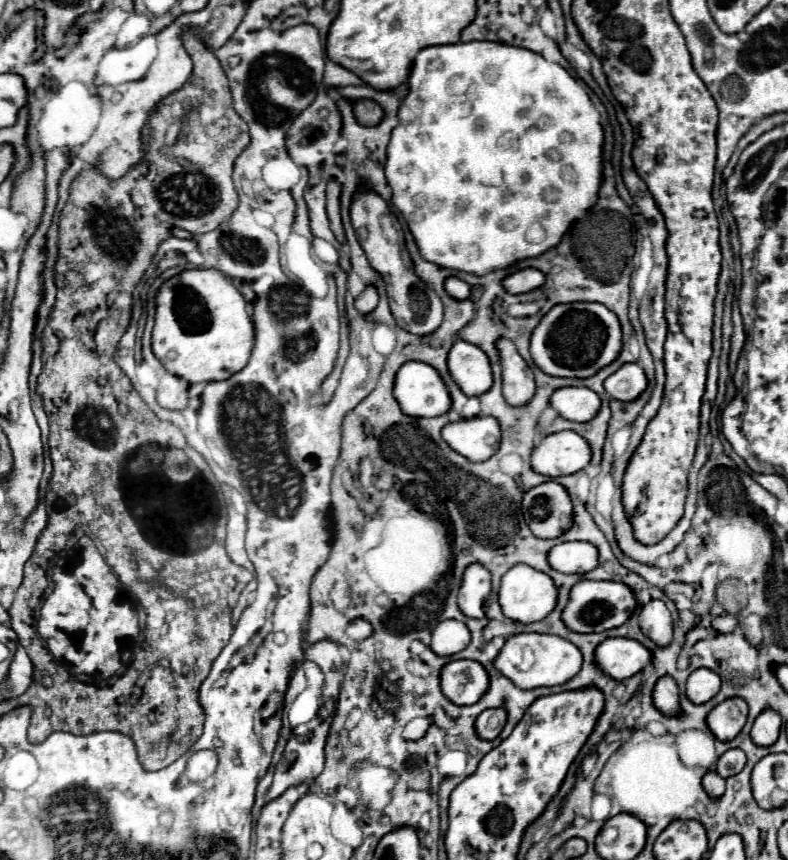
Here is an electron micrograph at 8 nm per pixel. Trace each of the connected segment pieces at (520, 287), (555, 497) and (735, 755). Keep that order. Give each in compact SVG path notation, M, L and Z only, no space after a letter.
M528 267L528 269L520 269L520 271L514 271L514 273L506 275L506 277L502 279L502 285L504 285L504 289L506 289L508 293L518 295L518 293L532 291L534 287L540 287L540 285L542 285L542 279L544 279L542 271Z
M548 481L524 493L522 515L536 537L552 539L570 529L572 503L560 483Z
M728 749L728 751L718 759L716 771L718 771L718 775L722 775L722 777L726 779L726 777L732 777L732 775L740 773L744 765L746 765L746 755L744 755L744 751L742 751L742 749Z

